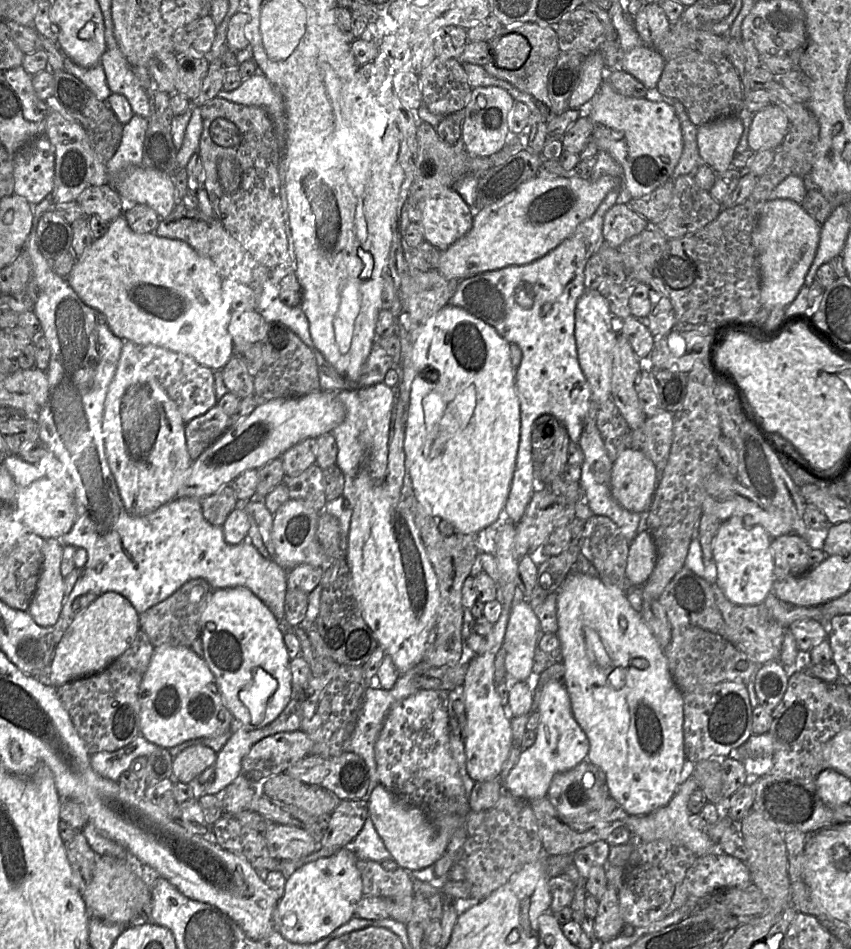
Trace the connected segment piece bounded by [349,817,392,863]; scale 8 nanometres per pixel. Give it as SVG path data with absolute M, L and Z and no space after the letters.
M369 817L365 820L362 829L349 846L358 859L381 863L392 858Z

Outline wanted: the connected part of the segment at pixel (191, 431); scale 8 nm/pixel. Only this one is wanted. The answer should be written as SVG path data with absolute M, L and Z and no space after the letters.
M217 405L205 413L185 417L184 442L188 457L195 458L201 447L227 423L226 413Z

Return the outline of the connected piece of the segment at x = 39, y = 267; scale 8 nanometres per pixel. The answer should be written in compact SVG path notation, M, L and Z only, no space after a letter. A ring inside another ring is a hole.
M50 195L50 196L49 196L49 197L47 197L47 198L45 198L45 199L44 199L44 200L43 200L43 201L42 201L42 202L40 202L40 203L39 203L39 204L37 204L37 205L35 205L35 206L34 206L34 207L33 207L33 211L34 211L34 221L33 221L33 227L32 227L32 231L31 231L31 233L30 233L30 234L29 234L29 236L28 236L28 238L27 238L27 241L26 241L26 243L25 243L25 246L24 246L24 250L25 250L25 251L27 251L27 253L28 253L28 255L29 255L29 257L30 257L30 260L31 260L31 263L32 263L32 279L31 279L31 281L30 281L30 283L29 283L29 285L28 285L28 297L30 297L30 298L31 298L31 300L32 300L32 301L33 301L33 302L34 302L34 314L35 314L35 315L36 315L36 316L37 316L37 318L38 318L38 320L39 320L39 322L40 322L40 325L41 325L41 327L42 327L42 329L43 329L43 332L44 332L44 340L45 340L45 342L46 342L46 344L47 344L47 345L48 345L48 346L49 346L49 348L50 348L50 351L51 351L51 357L50 357L50 364L49 364L49 368L48 368L48 371L47 371L47 373L46 373L46 376L47 376L47 379L48 379L48 382L49 382L49 386L50 386L50 397L49 397L49 400L48 400L48 402L47 402L47 404L46 404L46 405L47 405L47 406L48 406L48 408L49 408L49 414L48 414L48 416L47 416L47 418L46 418L46 419L45 419L45 420L44 420L44 421L38 421L38 425L39 425L39 426L41 426L41 441L42 441L42 445L41 445L41 446L44 446L44 447L45 447L45 448L46 448L46 449L47 449L47 450L48 450L48 451L49 451L49 452L51 452L51 453L52 453L52 454L53 454L53 455L54 455L54 457L55 457L55 458L56 458L56 459L57 459L57 460L58 460L58 461L59 461L59 462L60 462L60 463L61 463L61 464L62 464L62 465L63 465L63 467L64 467L64 469L65 469L65 470L66 470L66 472L67 472L67 473L68 473L68 475L69 475L69 477L70 477L70 479L71 479L71 481L72 481L72 483L73 483L73 486L74 486L74 503L75 503L75 508L76 508L76 515L75 515L75 519L74 519L74 522L73 522L73 525L72 525L72 527L71 527L71 529L70 529L70 530L69 530L69 531L68 531L68 532L67 532L67 533L65 533L65 534L63 534L63 535L61 535L61 536L60 536L60 537L59 537L59 538L57 538L57 539L58 539L58 540L59 540L59 541L60 541L60 542L61 542L61 544L62 544L62 546L63 546L63 545L72 545L72 546L75 546L75 547L78 547L78 548L84 548L84 549L85 549L85 550L86 550L86 551L87 551L87 562L86 562L86 564L85 564L85 565L84 565L84 567L83 567L83 568L82 568L82 569L81 569L81 573L80 573L80 576L79 576L79 577L78 577L78 579L77 579L77 581L76 581L76 583L75 583L75 584L74 584L74 586L73 586L73 590L72 590L72 592L71 592L71 593L70 593L70 595L69 595L69 596L68 596L68 599L67 599L67 601L69 601L69 603L71 603L71 602L72 602L72 601L73 601L73 600L74 600L74 599L75 599L75 598L76 598L76 597L77 597L77 596L80 596L80 595L82 595L82 594L85 594L85 593L102 593L102 592L105 592L105 591L107 591L107 590L112 590L112 591L115 591L115 592L117 592L117 593L119 593L119 594L121 594L121 595L122 595L122 596L124 596L124 597L125 597L125 598L126 598L126 599L127 599L127 600L128 600L128 601L129 601L129 602L130 602L130 603L131 603L131 604L132 604L132 606L133 606L133 607L134 607L134 608L135 608L135 609L136 609L136 611L137 611L137 613L139 613L139 614L141 614L141 613L143 613L143 612L144 612L144 611L146 611L146 610L147 610L147 609L148 609L148 608L150 608L150 607L152 607L152 606L154 606L154 605L156 605L156 604L158 604L158 603L159 603L159 602L161 602L161 601L163 601L163 600L164 600L164 599L166 599L166 598L168 598L168 597L169 597L169 596L170 596L170 595L171 595L171 594L173 594L173 593L174 593L174 592L175 592L175 591L176 591L176 590L177 590L177 589L178 589L178 588L179 588L179 587L180 587L180 586L181 586L181 585L182 585L182 584L183 584L183 583L184 583L184 582L186 582L186 581L187 581L187 580L190 580L190 579L193 579L193 578L202 578L202 579L205 579L205 580L206 580L206 581L207 581L207 582L208 582L208 583L209 583L209 584L210 584L210 586L211 586L211 587L212 587L212 588L213 588L213 589L214 589L214 590L216 590L216 589L222 589L222 588L229 588L229 587L236 587L236 586L240 586L240 587L246 587L246 588L247 588L247 589L249 589L249 590L251 590L251 591L252 591L252 592L253 592L253 593L254 593L254 594L255 594L255 595L256 595L256 596L257 596L257 597L259 597L259 598L260 598L260 599L261 599L261 600L262 600L262 601L263 601L263 602L264 602L264 603L265 603L265 604L266 604L266 605L267 605L267 606L268 606L268 608L269 608L269 609L270 609L270 610L271 610L271 612L272 612L272 613L273 613L273 614L274 614L274 616L275 616L275 617L276 617L276 619L277 619L277 620L278 620L278 622L279 622L279 624L280 624L280 627L281 627L281 629L282 629L282 630L283 630L283 632L284 632L284 634L286 634L286 633L293 633L293 634L294 634L294 635L296 635L296 636L297 636L297 637L298 637L298 638L299 638L299 640L300 640L300 644L301 644L301 656L302 656L302 657L303 657L303 658L304 658L304 659L305 659L305 660L306 660L306 661L307 661L307 662L308 662L308 664L309 664L309 666L310 666L310 669L311 669L311 675L312 675L312 676L314 676L314 677L320 677L320 676L323 676L323 675L325 675L325 674L326 674L326 673L327 673L327 672L328 672L328 671L335 671L335 670L336 670L336 669L337 669L337 667L338 667L338 666L339 666L339 664L338 664L338 663L337 663L337 662L336 662L336 661L335 661L335 660L334 660L334 659L333 659L333 658L332 658L332 657L331 657L331 656L330 656L330 655L328 655L328 654L327 654L327 652L326 652L326 648L325 648L325 646L324 646L324 642L323 642L323 640L322 640L322 638L321 638L321 637L320 637L320 635L319 635L319 633L318 633L318 631L317 631L317 627L316 627L316 622L315 622L315 623L314 623L314 628L301 628L301 627L298 627L298 626L296 626L296 627L293 627L293 626L291 626L291 625L290 625L290 624L289 624L289 623L288 623L288 622L287 622L287 621L286 621L286 619L285 619L285 595L286 595L286 592L287 592L287 589L288 589L288 588L287 588L287 571L286 571L286 570L285 570L285 569L283 569L283 568L282 568L282 567L281 567L281 566L279 566L279 565L278 565L278 564L277 564L277 563L276 563L276 562L275 562L275 561L273 561L273 560L268 560L268 559L265 559L265 558L264 558L264 557L263 557L263 556L262 556L262 555L261 555L261 554L260 554L260 553L259 553L259 552L258 552L258 551L257 551L257 549L256 549L256 548L255 548L255 547L254 547L254 546L253 546L253 545L252 545L252 544L251 544L251 543L250 543L250 542L249 542L249 541L247 541L247 540L246 540L246 539L245 539L245 540L244 540L244 541L242 541L242 542L241 542L241 543L238 543L238 544L229 544L229 543L227 543L227 542L226 542L226 541L225 541L225 540L224 540L224 537L223 537L223 532L222 532L222 528L221 528L221 526L215 526L215 525L213 525L213 524L210 524L210 523L209 523L209 522L208 522L208 521L207 521L207 520L206 520L206 519L205 519L205 518L204 518L204 516L203 516L203 514L202 514L202 510L201 510L201 505L200 505L200 501L199 501L199 499L196 499L196 498L190 498L190 497L178 497L178 498L174 498L174 499L172 499L172 500L171 500L171 501L169 501L169 502L167 502L167 503L165 503L165 504L163 504L163 505L161 505L161 506L159 506L159 507L158 507L158 508L156 508L156 509L155 509L155 510L153 510L153 511L151 511L151 512L149 512L149 513L147 513L147 514L145 514L145 515L133 515L133 514L131 514L131 513L129 513L129 512L127 512L127 511L126 511L126 510L125 510L125 508L124 508L124 506L123 506L123 504L122 504L122 501L121 501L121 498L120 498L120 495L119 495L119 492L118 492L118 489L117 489L117 486L116 486L116 483L115 483L115 480L114 480L114 478L113 478L113 476L112 476L112 474L111 474L111 471L110 471L110 468L109 468L109 465L108 465L108 462L107 462L107 458L106 458L106 454L105 454L105 447L104 447L104 439L103 439L103 433L102 433L102 420L103 420L103 414L104 414L104 409L105 409L105 401L106 401L106 397L107 397L107 394L108 394L108 391L109 391L109 388L110 388L110 386L111 386L111 384L112 384L112 383L113 383L113 381L114 381L114 378L115 378L115 375L116 375L116 371L117 371L117 368L118 368L118 364L119 364L119 361L120 361L120 357L121 357L121 354L122 354L122 351L123 351L123 348L124 348L124 342L123 342L123 341L122 341L122 340L121 340L121 339L120 339L120 338L119 338L119 337L118 337L118 336L117 336L117 335L115 335L115 333L114 333L114 332L113 332L113 330L112 330L112 329L111 329L111 327L110 327L110 325L109 325L109 323L108 323L108 321L107 321L107 319L106 319L106 318L105 318L105 317L104 317L104 316L103 316L103 315L102 315L102 314L100 314L100 313L98 313L98 312L96 312L96 311L94 311L94 310L93 310L93 309L91 309L91 308L90 308L90 307L88 307L88 306L87 306L87 305L85 305L85 304L84 304L84 303L83 303L83 301L82 301L82 300L81 300L81 299L80 299L80 298L79 298L79 297L78 297L78 295L77 295L77 294L76 294L76 293L75 293L75 292L74 292L74 291L73 291L73 289L72 289L72 288L71 288L71 286L70 286L70 285L69 285L69 283L68 283L68 282L67 282L67 281L66 281L66 280L64 280L64 279L62 279L62 278L61 278L61 277L59 277L59 276L58 276L58 275L57 275L57 274L56 274L56 273L55 273L55 272L54 272L54 270L53 270L53 267L52 267L52 265L51 265L51 264L50 264L50 263L49 263L49 262L48 262L48 261L47 261L47 259L46 259L46 258L45 258L45 257L44 257L44 256L43 256L43 255L42 255L42 253L41 253L41 252L40 252L40 250L39 250L39 248L38 248L38 246L37 246L37 240L36 240L36 226L37 226L37 220L38 220L38 219L39 219L39 218L40 218L40 217L41 217L41 216L42 216L42 215L43 215L43 214L45 214L45 213L46 213L46 212L48 212L48 211L54 211L54 207L55 207L55 205L56 205L56 204L55 204L55 203L54 203L54 202L53 202L53 200L52 200L52 197L51 197L51 195ZM103 562L105 562L105 563L106 563L106 567L107 567L107 570L105 570L105 571L98 571L98 572L97 572L97 573L96 573L96 574L95 574L95 575L94 575L94 571L93 571L93 568L94 568L94 567L95 567L95 566L97 566L97 565L100 565L100 564L102 564L102 563L103 563Z

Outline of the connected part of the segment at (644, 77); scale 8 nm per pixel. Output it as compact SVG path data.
M643 44L622 52L619 68L634 76L647 89L653 89L657 87L664 65L665 60L658 51Z

